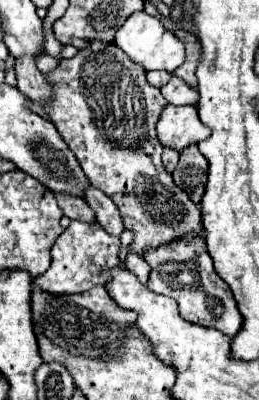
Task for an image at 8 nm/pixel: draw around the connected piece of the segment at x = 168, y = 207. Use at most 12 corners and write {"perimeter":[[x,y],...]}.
{"perimeter":[[114,42],[48,80],[50,116],[142,256],[202,234],[160,160],[166,100]]}

